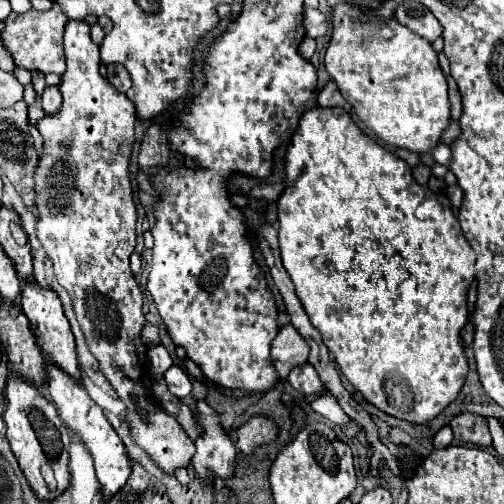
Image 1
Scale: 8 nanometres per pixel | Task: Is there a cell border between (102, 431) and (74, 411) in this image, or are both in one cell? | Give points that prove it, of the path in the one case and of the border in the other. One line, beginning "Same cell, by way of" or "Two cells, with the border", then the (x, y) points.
Same cell, by way of (83, 428)

